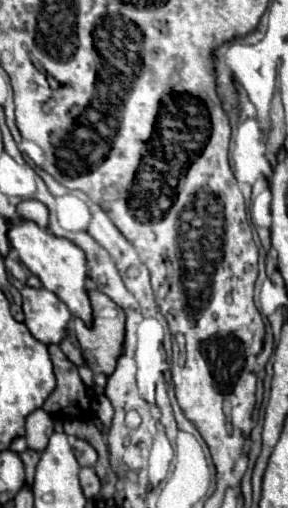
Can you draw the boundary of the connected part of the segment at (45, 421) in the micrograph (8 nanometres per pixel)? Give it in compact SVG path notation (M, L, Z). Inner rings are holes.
M43 408L33 410L25 418L25 438L27 438L29 448L43 450L43 446L47 446L47 438L51 434L53 434L53 420Z

